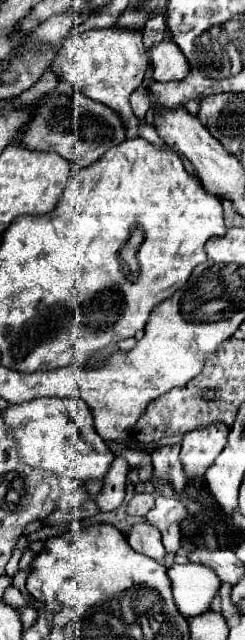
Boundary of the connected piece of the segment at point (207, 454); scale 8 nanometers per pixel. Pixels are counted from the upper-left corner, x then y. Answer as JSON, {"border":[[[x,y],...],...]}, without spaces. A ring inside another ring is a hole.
{"border":[[[213,424],[209,428],[187,432],[181,442],[181,464],[189,480],[203,478],[205,470],[217,454],[225,448],[229,428],[225,424]]]}

